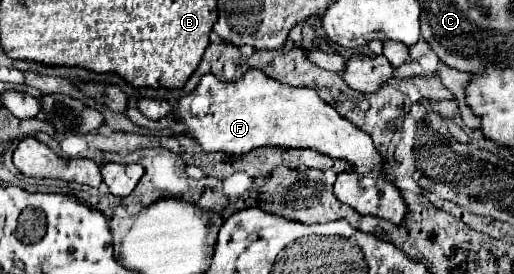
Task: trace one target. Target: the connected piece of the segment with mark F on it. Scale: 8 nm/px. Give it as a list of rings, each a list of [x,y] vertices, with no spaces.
[[[260,69],[246,71],[238,81],[224,83],[216,79],[212,73],[202,75],[200,85],[190,93],[178,99],[178,111],[172,113],[178,121],[178,125],[184,127],[184,133],[192,137],[204,151],[222,151],[228,155],[244,155],[258,147],[302,147],[302,149],[316,149],[328,157],[346,159],[350,161],[356,171],[352,173],[338,173],[338,179],[334,183],[334,195],[354,207],[360,215],[374,215],[388,219],[392,223],[400,223],[406,215],[404,201],[400,197],[400,191],[394,183],[384,181],[380,175],[382,157],[372,145],[372,139],[368,133],[360,131],[356,125],[352,125],[348,119],[340,117],[334,107],[330,107],[326,101],[318,97],[314,89],[294,89],[282,83],[276,83],[274,79],[268,79]]]

